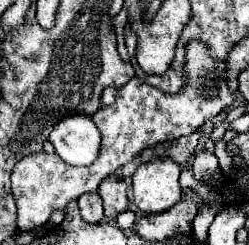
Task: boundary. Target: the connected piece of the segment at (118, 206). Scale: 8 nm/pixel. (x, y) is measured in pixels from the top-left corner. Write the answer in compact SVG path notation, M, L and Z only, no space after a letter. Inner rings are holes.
M105 178L99 186L99 196L103 198L103 206L105 206L105 216L109 220L115 220L115 216L119 212L125 212L127 206L129 206L129 200L127 200L127 184L121 182L119 178Z

